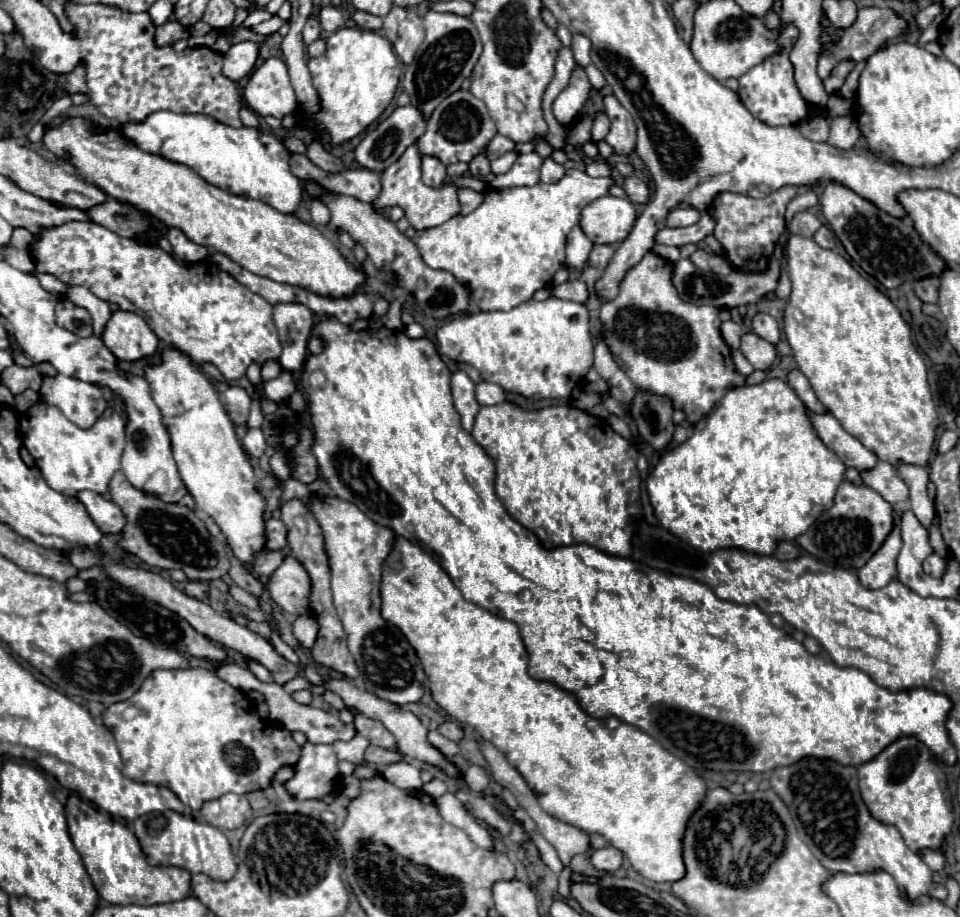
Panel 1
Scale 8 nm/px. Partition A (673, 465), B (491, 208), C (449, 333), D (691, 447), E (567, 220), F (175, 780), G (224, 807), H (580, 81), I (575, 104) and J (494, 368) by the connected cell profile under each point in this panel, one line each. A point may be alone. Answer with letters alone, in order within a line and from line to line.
A D
B E
C J
F
G
H I

